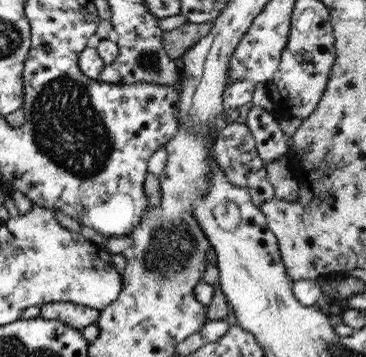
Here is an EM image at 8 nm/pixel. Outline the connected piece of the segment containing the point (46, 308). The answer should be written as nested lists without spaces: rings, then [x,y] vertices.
[[[56,302],[40,304],[38,315],[42,318],[64,322],[70,327],[82,330],[86,325],[96,323],[99,311],[70,302]]]

